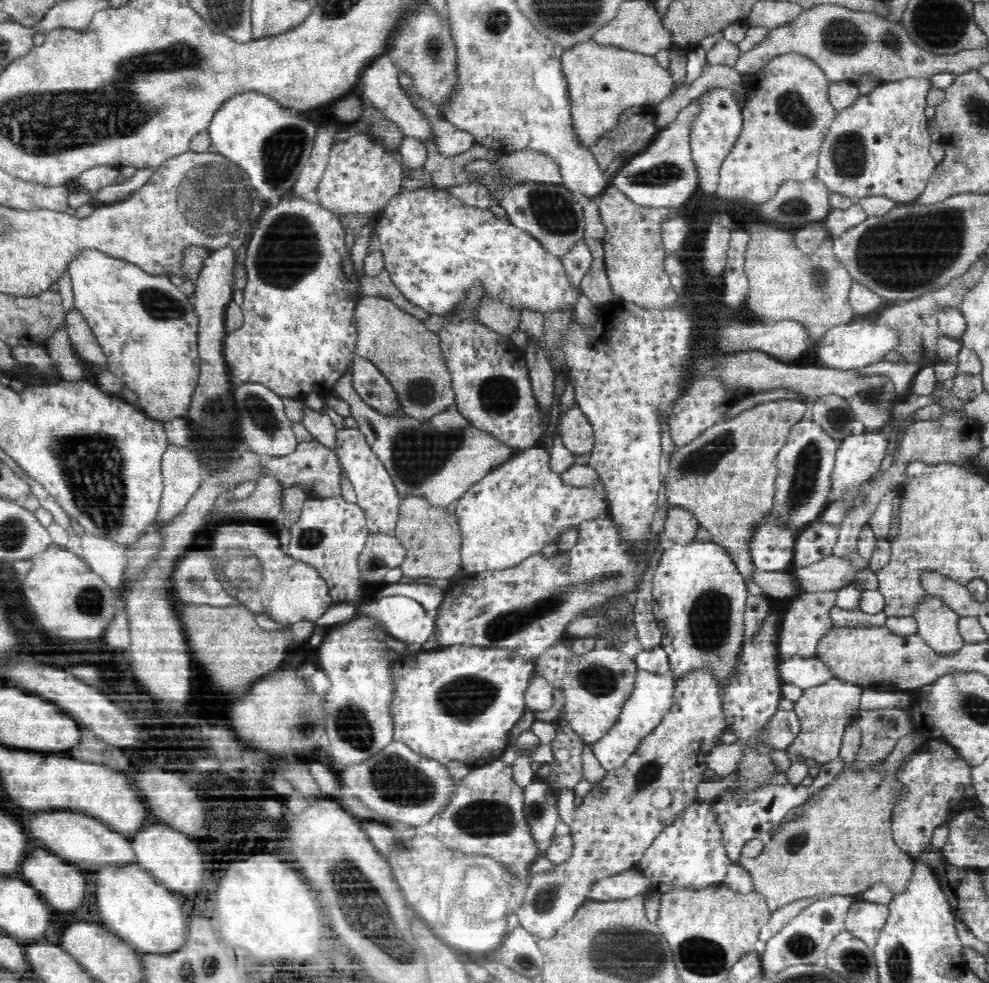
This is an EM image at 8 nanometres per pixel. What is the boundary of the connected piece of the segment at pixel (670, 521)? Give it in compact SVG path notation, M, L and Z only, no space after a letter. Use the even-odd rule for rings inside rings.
M671 506L665 520L665 537L674 543L685 545L696 540L695 534L699 529L698 519L684 507Z

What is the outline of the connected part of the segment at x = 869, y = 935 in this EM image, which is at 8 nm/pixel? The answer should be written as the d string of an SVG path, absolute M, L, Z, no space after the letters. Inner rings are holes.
M855 898L849 908L845 928L873 948L884 924L888 921L888 916L890 916L888 905Z

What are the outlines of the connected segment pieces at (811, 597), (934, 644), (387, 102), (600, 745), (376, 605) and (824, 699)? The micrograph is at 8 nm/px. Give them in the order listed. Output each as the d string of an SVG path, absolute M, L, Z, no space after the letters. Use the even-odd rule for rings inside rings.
M803 592L785 601L784 618L779 634L781 661L791 656L815 656L820 639L828 632L829 626L833 625L829 612L835 607L836 599L837 593L834 592Z
M926 594L913 611L917 633L928 646L943 655L954 654L964 646L958 630L960 615L952 610L939 595Z
M388 55L379 56L367 70L362 74L361 79L364 84L364 90L361 99L364 103L369 102L373 107L381 112L388 120L398 125L398 128L406 137L420 139L422 142L426 138L433 139L433 132L428 118L425 117L422 110L416 108L410 97L404 93L400 85L400 72L396 69L392 59Z
M637 669L632 695L624 703L621 713L617 715L616 722L609 727L608 732L598 742L594 742L591 746L602 769L611 771L626 764L628 758L634 755L636 749L639 748L640 742L659 725L664 714L670 710L674 692L675 680L671 674L658 675Z
M394 594L376 601L360 602L357 609L362 614L383 622L388 634L402 642L424 644L436 632L437 620L434 613L424 610L416 600Z
M835 677L820 686L804 689L793 709L800 720L800 732L793 743L784 749L786 754L812 758L819 765L838 757L845 729L858 717L862 694L863 688L860 686L845 684Z

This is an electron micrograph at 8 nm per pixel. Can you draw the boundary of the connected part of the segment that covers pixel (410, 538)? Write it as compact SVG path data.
M423 495L401 496L399 517L393 534L405 551L405 559L399 566L403 576L427 576L434 580L444 580L453 578L458 570L462 570L463 534L460 532L458 518L455 513L448 513L445 507L432 505Z

